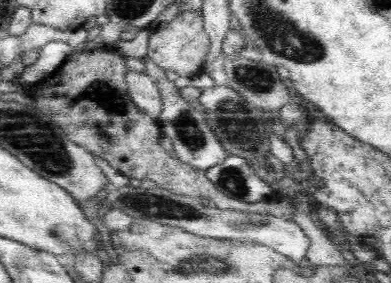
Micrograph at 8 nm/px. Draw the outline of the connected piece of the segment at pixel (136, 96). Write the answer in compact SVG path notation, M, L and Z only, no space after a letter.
M128 71L124 75L131 100L139 109L158 121L163 109L163 101L158 85L147 74Z

